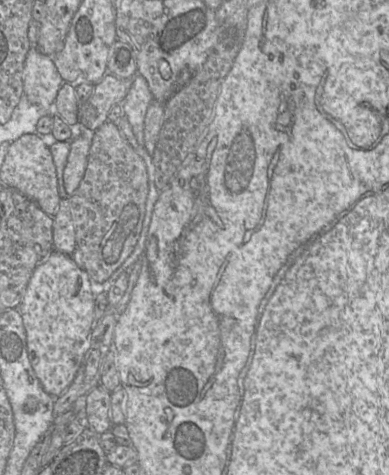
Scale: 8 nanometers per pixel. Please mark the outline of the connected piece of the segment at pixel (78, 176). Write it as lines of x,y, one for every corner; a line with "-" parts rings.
76,128
74,137
69,141
70,150
63,171
63,185
68,197
78,188
87,165
91,133

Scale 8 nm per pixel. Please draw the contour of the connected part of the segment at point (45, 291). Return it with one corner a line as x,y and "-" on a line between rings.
54,250
34,269
18,307
26,333
30,363
44,391
54,398
59,397
73,382
89,348
94,328
95,295
96,286
84,269
78,268
70,256

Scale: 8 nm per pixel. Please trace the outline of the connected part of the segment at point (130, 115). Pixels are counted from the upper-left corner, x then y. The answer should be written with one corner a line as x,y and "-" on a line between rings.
136,73
121,107
123,116
127,118
135,138
142,146
144,146
144,119
152,100
153,96
146,79

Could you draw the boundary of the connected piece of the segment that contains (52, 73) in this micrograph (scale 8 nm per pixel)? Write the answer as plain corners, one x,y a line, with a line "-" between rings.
31,47
23,69
23,93
28,101
46,113
51,113
63,83
52,57
40,53
36,47

